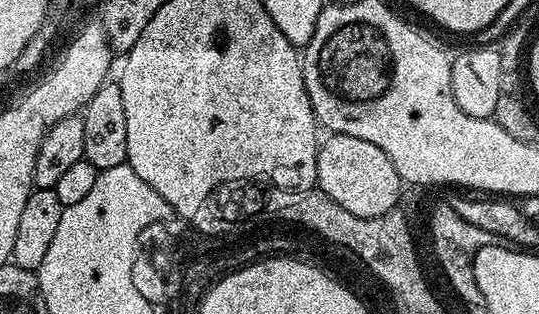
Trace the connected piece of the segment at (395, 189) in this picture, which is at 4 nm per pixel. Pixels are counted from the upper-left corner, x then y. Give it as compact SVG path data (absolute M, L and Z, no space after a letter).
M331 136L331 140L323 144L325 150L320 150L319 163L322 186L326 187L326 191L334 195L338 202L346 204L350 211L360 215L375 215L389 207L395 196L403 198L404 184L396 173L396 165L392 165L384 149L376 149L372 141L360 141L360 137L345 139L342 136Z

